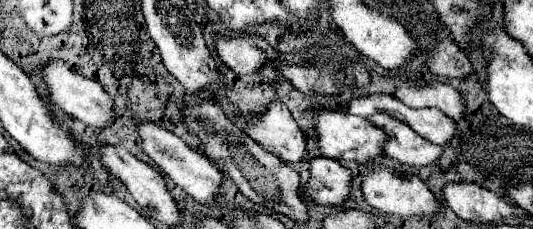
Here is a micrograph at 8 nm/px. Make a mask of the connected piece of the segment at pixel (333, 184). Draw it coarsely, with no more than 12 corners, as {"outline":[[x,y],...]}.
{"outline":[[329,157],[307,163],[303,193],[317,205],[341,205],[351,173]]}

